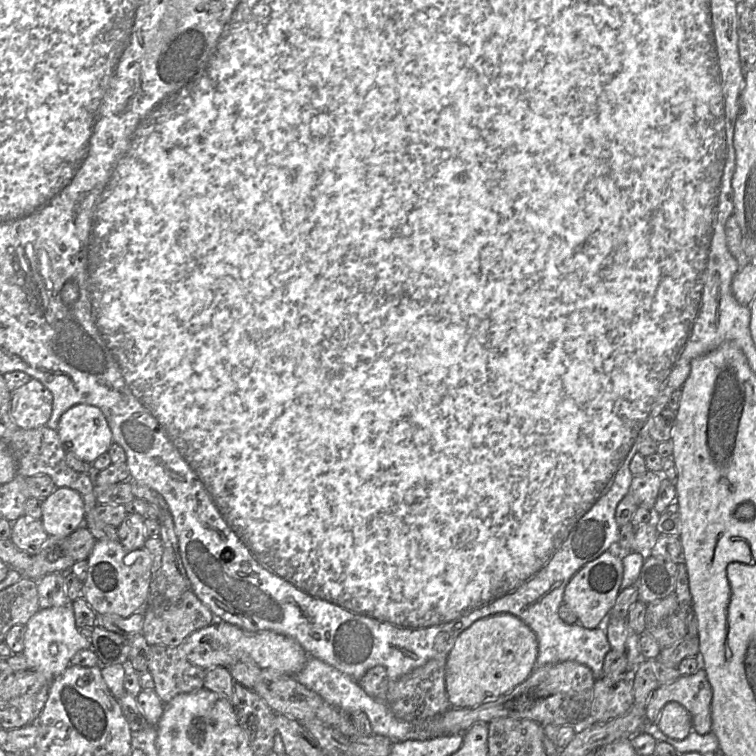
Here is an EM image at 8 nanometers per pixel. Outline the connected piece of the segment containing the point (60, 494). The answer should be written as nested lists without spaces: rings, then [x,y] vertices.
[[[58,487],[42,502],[41,522],[49,536],[66,538],[84,526],[84,502],[78,492]]]

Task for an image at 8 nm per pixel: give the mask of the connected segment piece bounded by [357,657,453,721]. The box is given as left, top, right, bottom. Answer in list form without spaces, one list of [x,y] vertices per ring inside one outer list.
[[[437,657],[396,679],[389,679],[384,667],[375,666],[357,683],[373,699],[387,705],[397,718],[404,721],[425,720],[453,708],[446,693],[445,666],[446,658]]]

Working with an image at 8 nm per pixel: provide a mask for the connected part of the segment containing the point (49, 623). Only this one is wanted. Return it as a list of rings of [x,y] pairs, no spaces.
[[[71,603],[60,607],[39,609],[25,624],[22,654],[28,663],[28,670],[42,674],[51,682],[69,666],[76,652],[91,647],[90,640],[82,636],[76,626]]]

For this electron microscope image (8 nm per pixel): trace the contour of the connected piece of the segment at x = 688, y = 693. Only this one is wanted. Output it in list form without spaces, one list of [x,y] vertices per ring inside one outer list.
[[[700,668],[690,675],[681,675],[668,684],[660,684],[651,694],[646,706],[648,721],[656,723],[664,706],[678,702],[691,715],[693,730],[699,734],[712,731],[712,687],[707,673]]]

